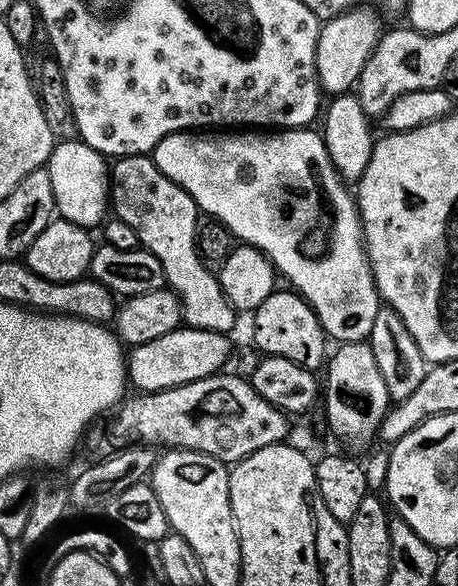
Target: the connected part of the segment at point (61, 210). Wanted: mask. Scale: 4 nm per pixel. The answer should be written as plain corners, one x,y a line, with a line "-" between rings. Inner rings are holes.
79,138
64,140
61,144
59,141
53,143
46,167
50,186
54,186
55,211
61,217
83,218
85,221
105,219
104,210
106,212
110,206
110,168
105,153
94,150

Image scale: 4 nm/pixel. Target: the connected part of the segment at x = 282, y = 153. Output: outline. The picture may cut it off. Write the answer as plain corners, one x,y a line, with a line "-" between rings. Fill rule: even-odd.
284,126
279,130
220,130
217,131
220,132
217,136
207,136
204,132
172,132
173,130
168,130
157,140
150,155
152,161
168,178
191,194
192,200
201,213
220,221
233,237
239,238
241,236
239,238
241,241
259,248
268,257
274,265
275,271
279,275
281,272
292,283
289,285
299,292
304,297
305,302
316,311
321,326
324,327
325,333
331,339
333,336
336,342
360,342
370,334
370,326
374,324
374,314
378,314
378,310
382,306
382,297
376,290
376,279
372,276
372,265
369,264
367,255
347,256
343,252
343,248
348,248
352,244
352,223
354,225
357,223
358,209
353,193
344,189
346,187
345,181
328,157
323,135
319,131
311,132
312,130
308,126

